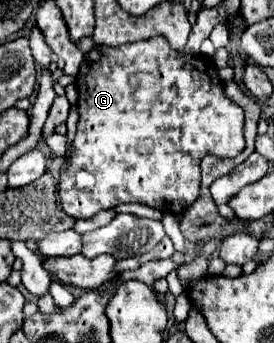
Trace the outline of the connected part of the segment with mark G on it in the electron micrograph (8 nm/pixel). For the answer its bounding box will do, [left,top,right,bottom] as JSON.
[59,36,245,218]

